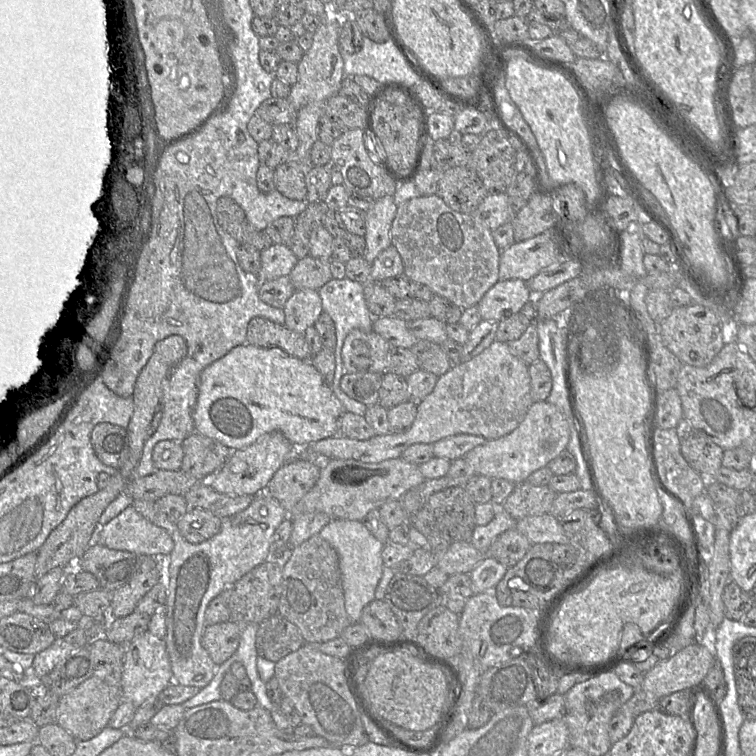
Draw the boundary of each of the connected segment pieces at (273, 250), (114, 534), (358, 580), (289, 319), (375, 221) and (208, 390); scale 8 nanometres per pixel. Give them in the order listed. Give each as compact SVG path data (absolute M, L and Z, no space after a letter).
M273 243L268 248L260 251L260 261L259 283L260 281L288 276L297 264L298 258L289 245Z
M133 506L100 526L97 543L115 549L166 559L174 548L174 541L167 531L143 517Z
M332 519L318 533L336 550L342 576L344 605L350 624L360 620L363 608L375 599L375 589L382 576L382 549L385 544L376 539L359 520Z
M295 290L284 307L285 326L293 331L304 333L314 325L323 312L322 301L317 290Z
M384 196L377 199L374 204L365 211L366 252L364 258L372 263L377 255L385 248L392 245L390 230L397 212L394 196Z
M244 343L202 371L193 421L195 432L220 442L232 452L252 445L260 436L271 431L280 431L295 448L304 448L338 435L338 420L344 412L343 405L310 360L290 356L280 348L262 348Z

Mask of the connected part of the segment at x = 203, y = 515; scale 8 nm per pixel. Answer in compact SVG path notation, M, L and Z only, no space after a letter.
M190 508L177 522L181 535L191 544L200 544L213 536L221 529L222 519L211 511Z

